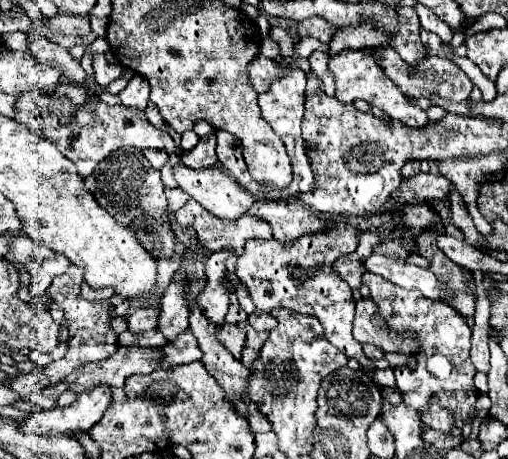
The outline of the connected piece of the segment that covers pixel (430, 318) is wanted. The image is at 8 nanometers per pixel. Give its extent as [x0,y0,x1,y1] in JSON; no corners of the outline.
[363,273,477,421]

